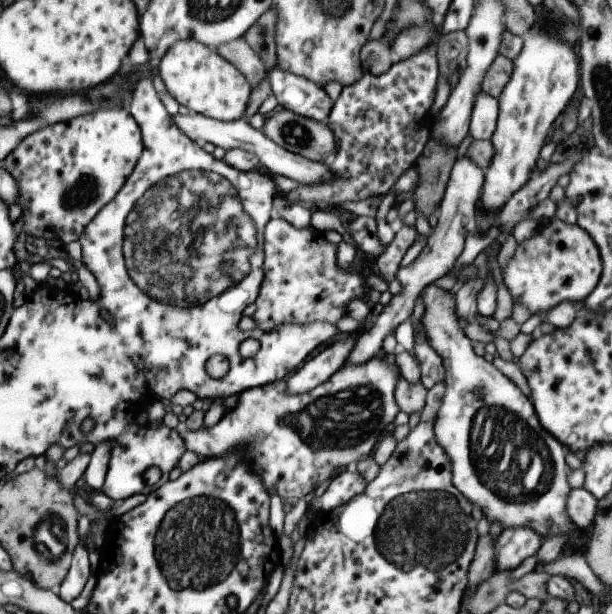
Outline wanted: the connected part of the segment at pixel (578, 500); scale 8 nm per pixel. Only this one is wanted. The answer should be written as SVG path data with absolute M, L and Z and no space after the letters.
M583 487L570 488L564 510L569 521L583 533L587 533L592 524L596 508L595 498Z

